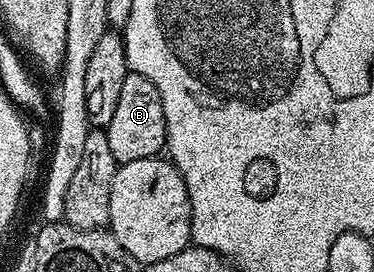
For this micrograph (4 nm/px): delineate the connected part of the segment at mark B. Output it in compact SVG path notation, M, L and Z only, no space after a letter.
M129 72L127 78L123 78L123 87L119 94L119 102L115 106L115 114L103 130L107 134L111 154L115 154L118 165L139 162L139 158L160 157L166 147L165 115L163 98L159 90L155 90L155 82L151 82L151 78L143 78L143 74L138 72Z

